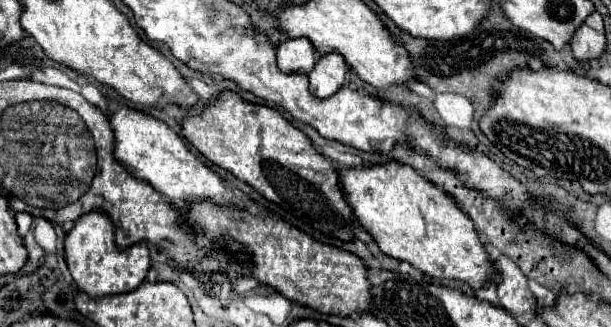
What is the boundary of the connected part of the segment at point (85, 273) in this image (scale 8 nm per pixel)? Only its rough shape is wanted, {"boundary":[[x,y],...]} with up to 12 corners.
{"boundary":[[87,212],[65,236],[65,260],[89,296],[131,292],[151,266],[145,242],[115,244]]}

